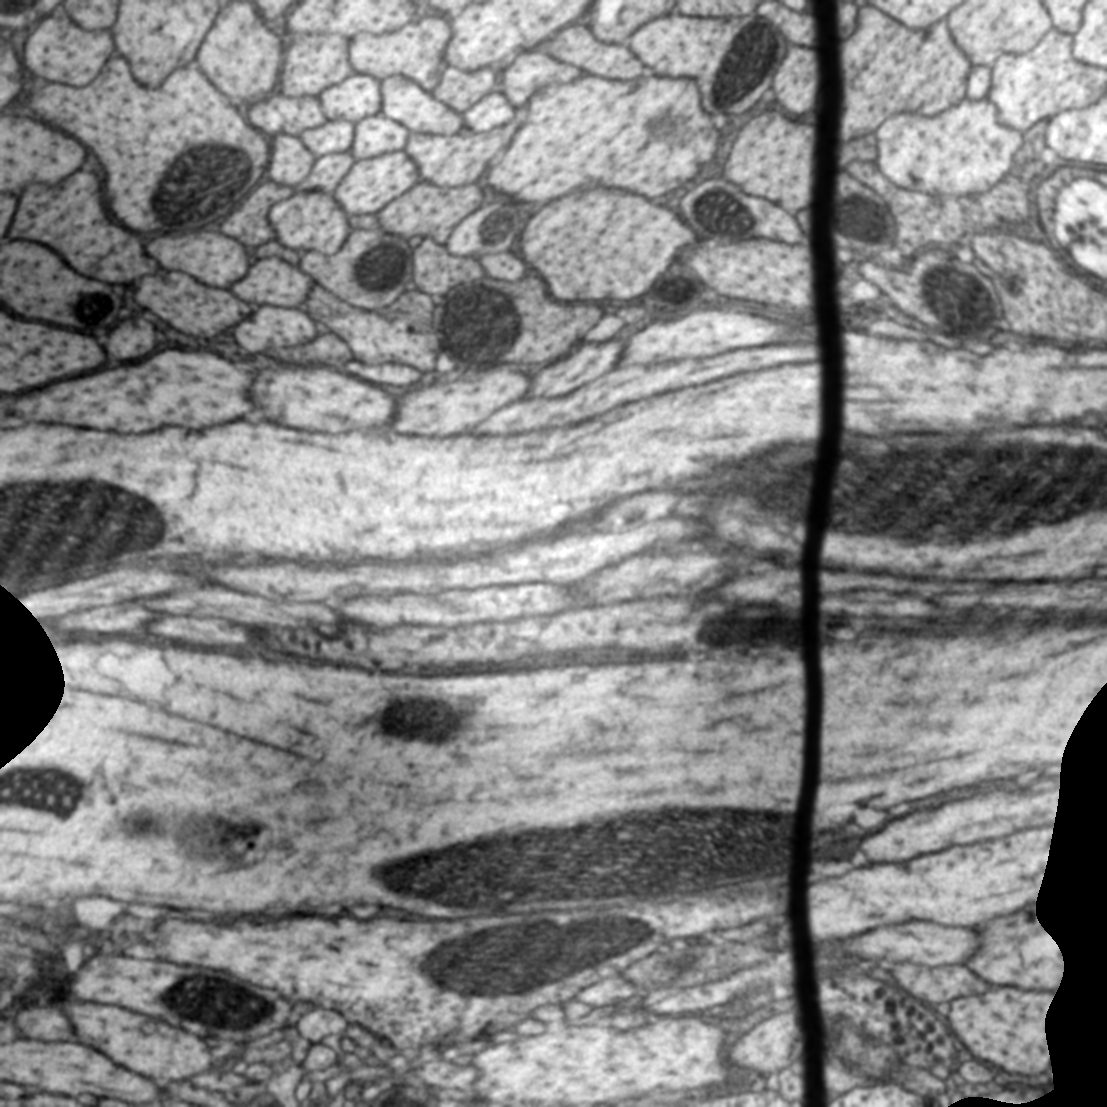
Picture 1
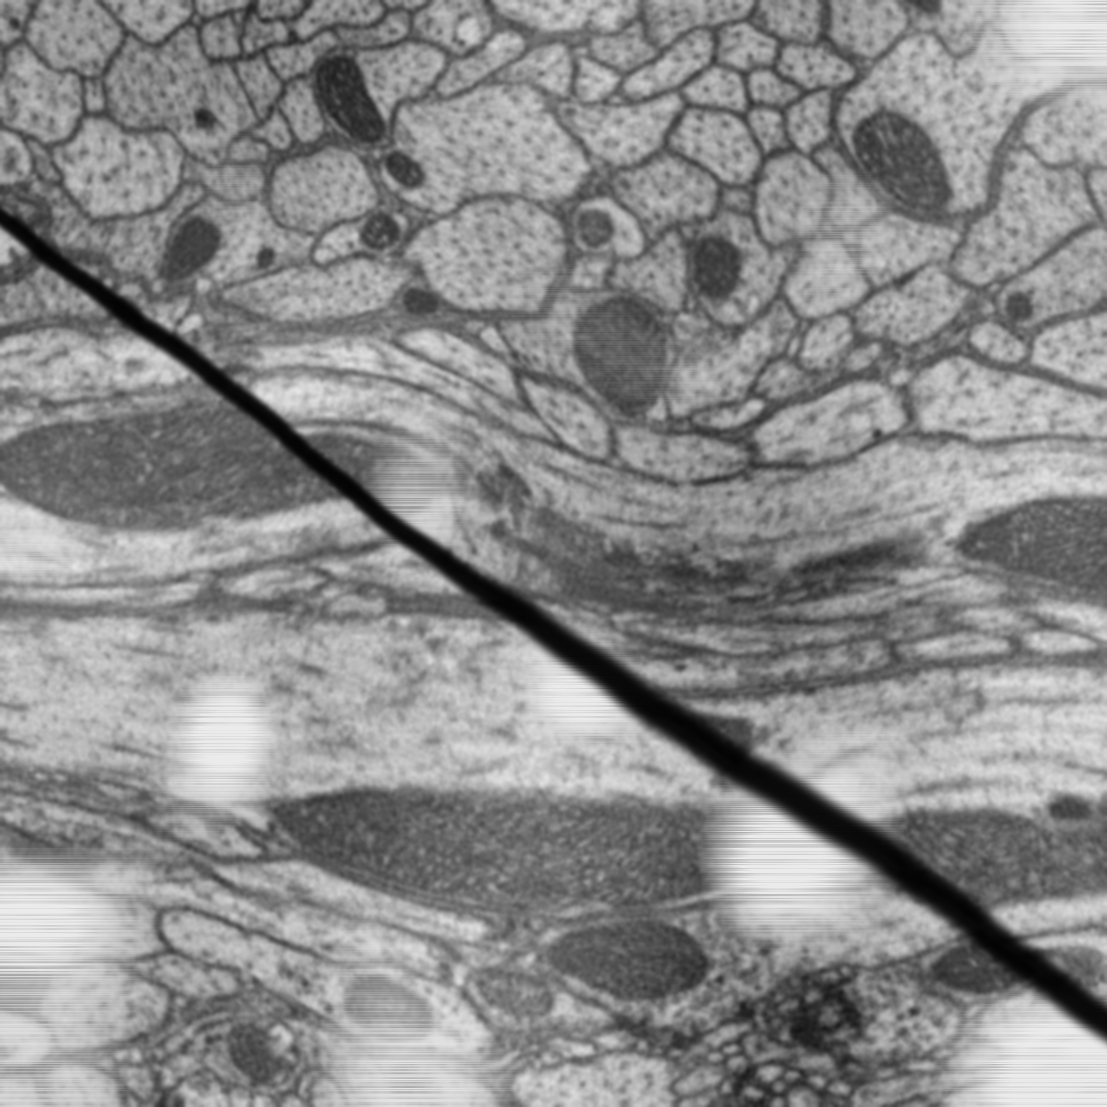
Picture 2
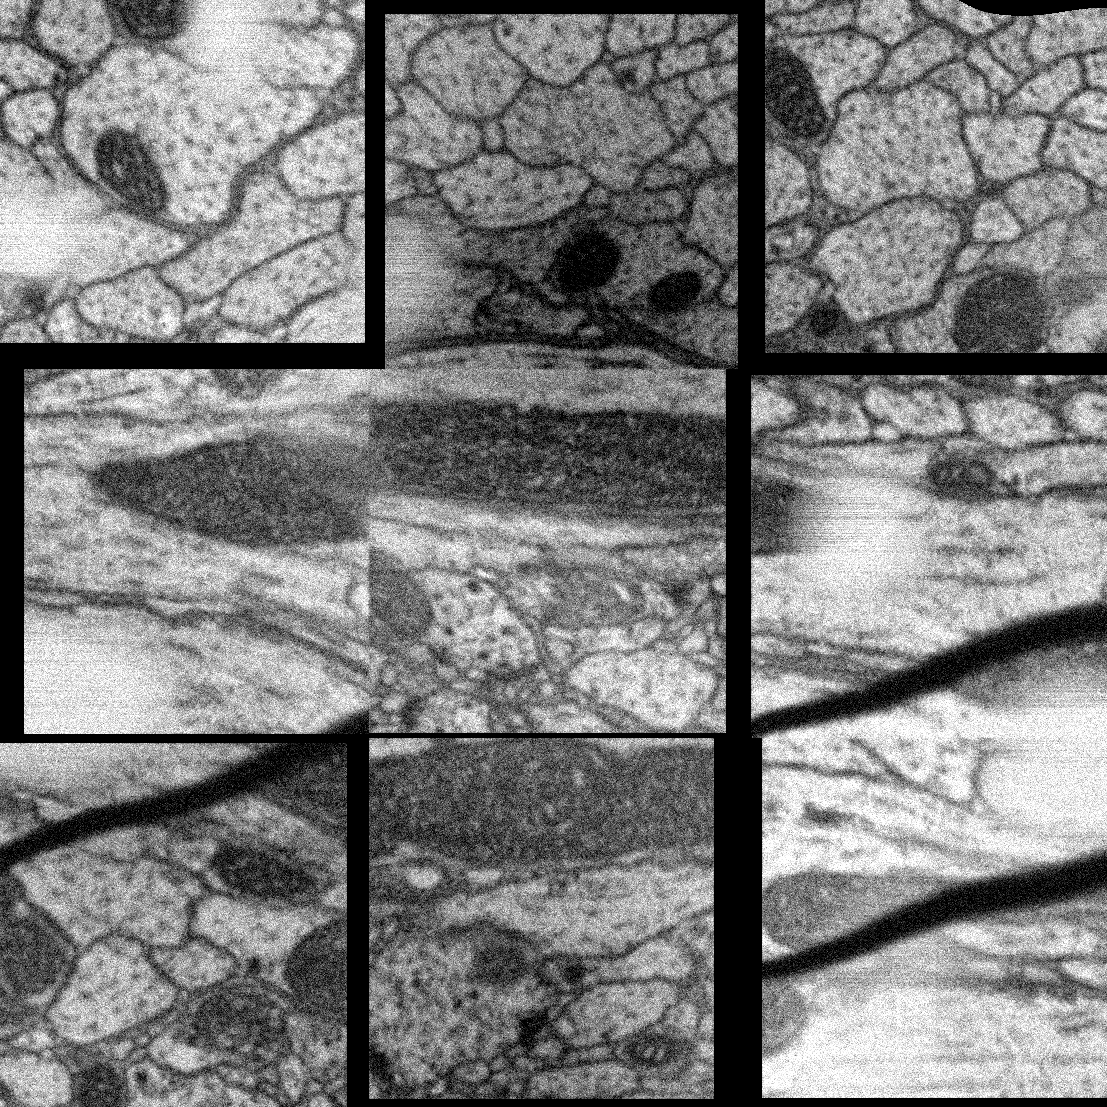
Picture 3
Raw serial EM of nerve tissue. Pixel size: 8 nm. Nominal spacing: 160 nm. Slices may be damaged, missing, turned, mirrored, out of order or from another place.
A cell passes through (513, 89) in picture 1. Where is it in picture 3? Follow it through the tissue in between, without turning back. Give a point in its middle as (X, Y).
(970, 89)

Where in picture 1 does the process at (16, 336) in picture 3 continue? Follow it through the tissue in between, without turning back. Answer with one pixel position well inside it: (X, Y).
(331, 350)

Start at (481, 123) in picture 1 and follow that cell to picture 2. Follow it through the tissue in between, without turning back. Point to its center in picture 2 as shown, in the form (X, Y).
(593, 84)

